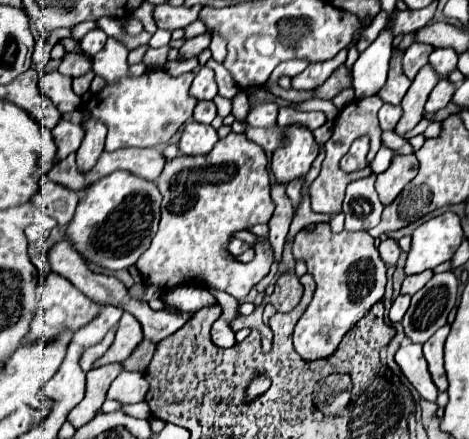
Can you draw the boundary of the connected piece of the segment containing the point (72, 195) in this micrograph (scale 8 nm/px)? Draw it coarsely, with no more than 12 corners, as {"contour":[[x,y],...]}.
{"contour":[[50,179],[40,183],[32,203],[60,227],[70,223],[76,191]]}

